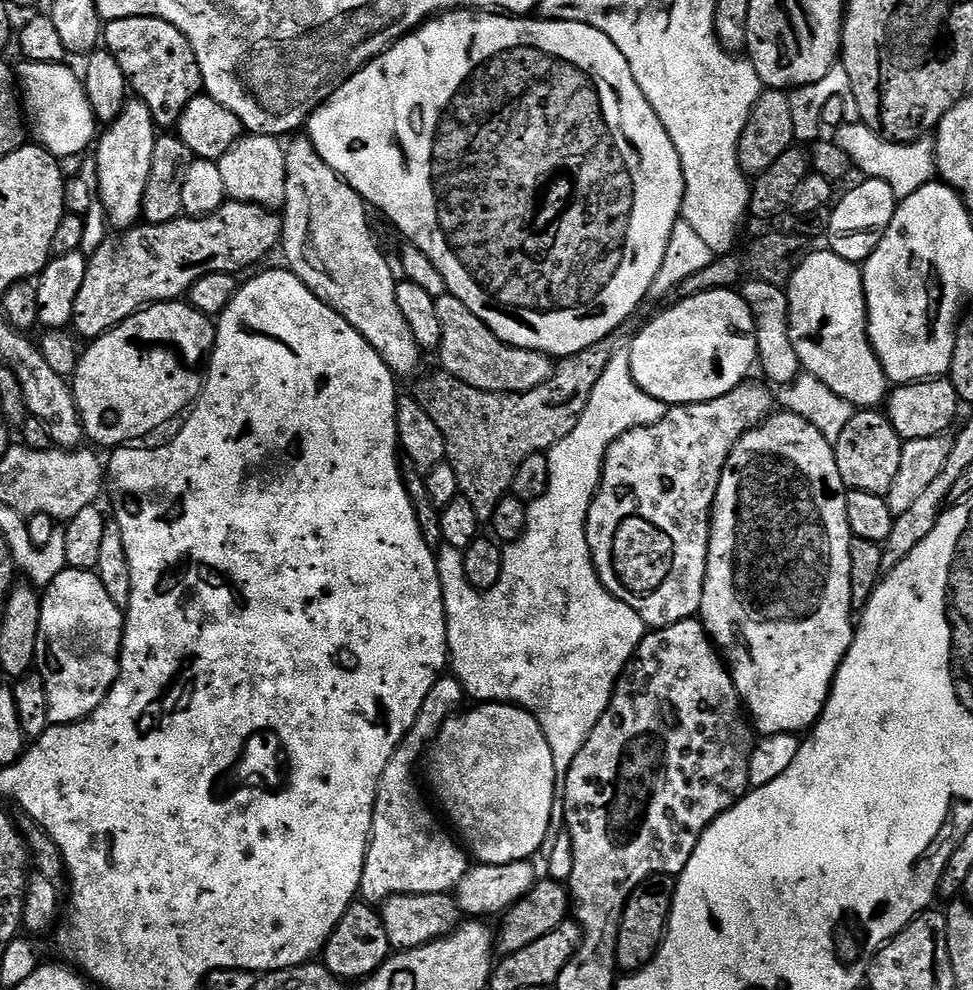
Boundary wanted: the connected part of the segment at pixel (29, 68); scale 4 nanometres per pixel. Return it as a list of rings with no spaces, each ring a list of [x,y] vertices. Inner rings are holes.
[[[33,60],[21,63],[20,93],[22,115],[36,137],[35,143],[57,158],[76,156],[93,147],[98,136],[96,116],[86,98],[83,79],[68,69],[67,63],[43,64]]]

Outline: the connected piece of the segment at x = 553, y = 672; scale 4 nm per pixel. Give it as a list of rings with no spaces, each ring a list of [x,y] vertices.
[[[621,350],[616,352],[614,358],[610,358],[610,366],[606,366],[602,378],[598,378],[598,386],[594,386],[594,394],[590,394],[590,402],[586,402],[586,410],[582,414],[582,418],[578,418],[578,426],[574,426],[574,430],[570,430],[570,434],[566,434],[566,438],[562,438],[562,442],[558,442],[554,447],[548,449],[546,455],[550,462],[550,486],[546,490],[546,494],[542,494],[542,498],[538,498],[533,504],[528,505],[526,530],[517,540],[511,541],[504,548],[502,578],[498,578],[496,585],[488,592],[480,592],[477,588],[470,586],[470,582],[464,573],[464,553],[461,549],[444,546],[436,552],[438,578],[442,586],[444,609],[446,610],[451,675],[455,676],[456,681],[463,686],[465,697],[472,699],[473,696],[476,702],[515,704],[517,708],[525,708],[538,722],[538,726],[542,726],[542,734],[546,734],[546,742],[550,742],[550,754],[554,754],[556,775],[560,777],[554,786],[554,810],[552,811],[553,821],[560,826],[563,826],[566,822],[566,782],[562,778],[570,770],[574,758],[578,758],[578,750],[582,750],[582,746],[586,746],[586,738],[590,738],[594,726],[598,726],[598,718],[602,718],[602,714],[608,709],[608,704],[612,701],[612,693],[616,690],[620,675],[632,661],[636,647],[644,641],[646,635],[646,625],[642,622],[642,618],[630,606],[626,606],[626,602],[622,602],[614,594],[610,594],[600,580],[600,575],[596,572],[586,538],[588,511],[600,485],[600,476],[604,473],[604,459],[608,453],[608,447],[618,437],[630,430],[641,428],[647,424],[657,424],[668,412],[668,409],[669,405],[663,404],[661,400],[650,394],[646,394],[646,390],[642,390],[638,382],[634,380],[631,351]]]

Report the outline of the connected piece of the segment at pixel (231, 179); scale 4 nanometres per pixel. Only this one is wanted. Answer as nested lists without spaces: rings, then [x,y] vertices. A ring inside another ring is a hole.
[[[245,134],[230,150],[226,150],[224,157],[218,161],[222,170],[222,183],[226,186],[228,200],[241,200],[247,204],[257,204],[263,208],[273,210],[283,209],[286,202],[286,154],[285,145],[275,136],[254,136]]]

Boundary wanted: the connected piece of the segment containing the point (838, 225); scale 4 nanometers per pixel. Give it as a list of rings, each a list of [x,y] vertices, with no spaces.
[[[867,178],[861,181],[857,188],[850,189],[841,200],[839,197],[835,201],[826,233],[827,247],[852,264],[867,260],[868,255],[878,246],[878,242],[882,242],[882,234],[886,234],[886,226],[890,226],[890,218],[894,218],[898,203],[894,190],[890,190],[886,182]]]

